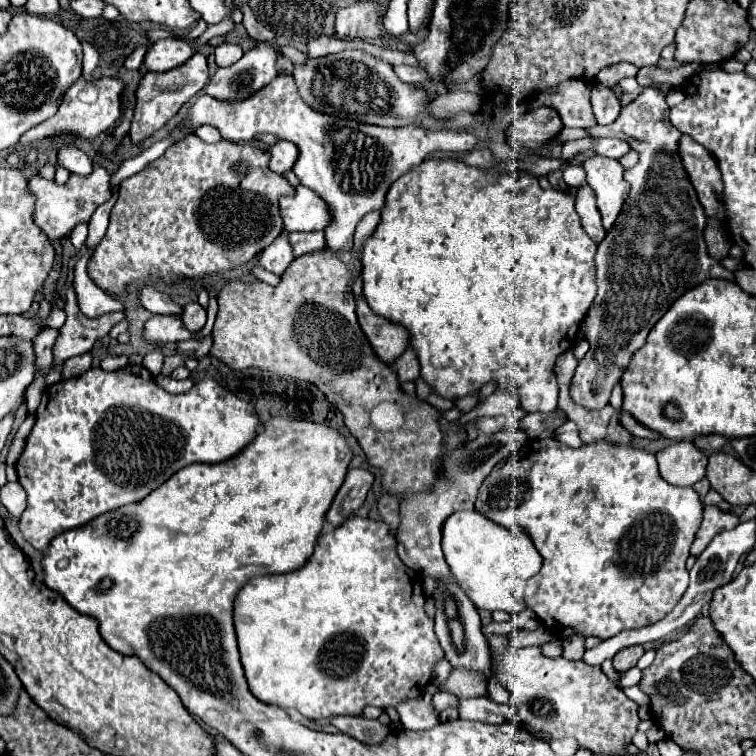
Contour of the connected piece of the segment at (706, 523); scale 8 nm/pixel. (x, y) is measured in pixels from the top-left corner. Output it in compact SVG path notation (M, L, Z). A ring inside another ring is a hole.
M705 506L703 522L701 522L701 528L699 528L699 532L695 536L695 542L691 546L691 554L699 556L707 548L707 544L713 540L715 534L719 534L723 530L729 530L729 528L735 528L737 524L739 524L737 514L725 512L719 506Z

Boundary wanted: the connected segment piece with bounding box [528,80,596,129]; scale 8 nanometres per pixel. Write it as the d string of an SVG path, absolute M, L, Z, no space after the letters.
M565 80L557 88L547 88L533 98L528 111L541 106L557 108L568 128L585 129L596 124L591 110L591 84L585 80Z

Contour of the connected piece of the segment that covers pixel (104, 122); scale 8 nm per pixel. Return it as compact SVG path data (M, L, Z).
M83 76L65 92L63 96L63 102L57 110L55 116L51 116L49 120L45 120L43 124L39 124L37 128L31 128L23 138L21 142L17 144L23 146L23 144L31 144L35 140L41 140L41 138L47 138L47 136L53 136L53 134L59 134L59 132L75 132L83 138L95 138L103 132L107 132L109 128L113 128L119 118L121 118L121 94L123 94L123 88L125 84L117 78L97 78L93 82L87 82Z

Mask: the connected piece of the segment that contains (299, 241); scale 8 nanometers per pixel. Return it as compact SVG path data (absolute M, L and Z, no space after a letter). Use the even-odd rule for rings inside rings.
M293 232L293 234L289 234L289 240L293 244L295 256L319 252L325 248L323 232Z

